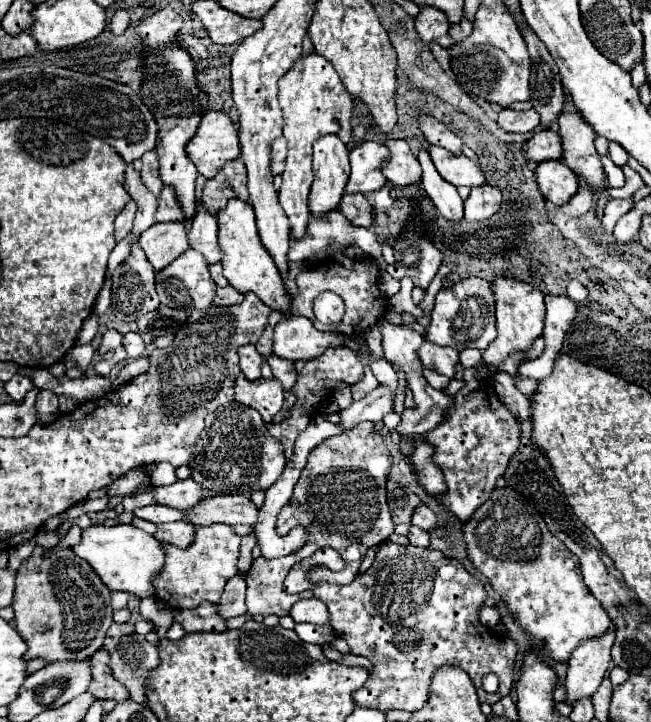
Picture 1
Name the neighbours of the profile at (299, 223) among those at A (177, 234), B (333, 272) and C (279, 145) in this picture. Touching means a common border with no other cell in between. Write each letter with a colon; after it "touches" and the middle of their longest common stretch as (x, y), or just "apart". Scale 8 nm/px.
A: apart
B: apart
C: touches (286, 152)

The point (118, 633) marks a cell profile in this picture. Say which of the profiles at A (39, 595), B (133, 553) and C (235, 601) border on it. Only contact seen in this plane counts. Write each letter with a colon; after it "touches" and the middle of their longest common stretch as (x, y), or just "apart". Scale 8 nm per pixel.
A: touches (106, 633)
B: apart
C: apart

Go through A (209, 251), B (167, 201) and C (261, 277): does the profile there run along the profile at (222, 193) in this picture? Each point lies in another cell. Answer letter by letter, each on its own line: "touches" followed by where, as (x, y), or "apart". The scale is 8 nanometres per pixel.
A: touches (208, 210)
B: apart
C: touches (230, 199)

